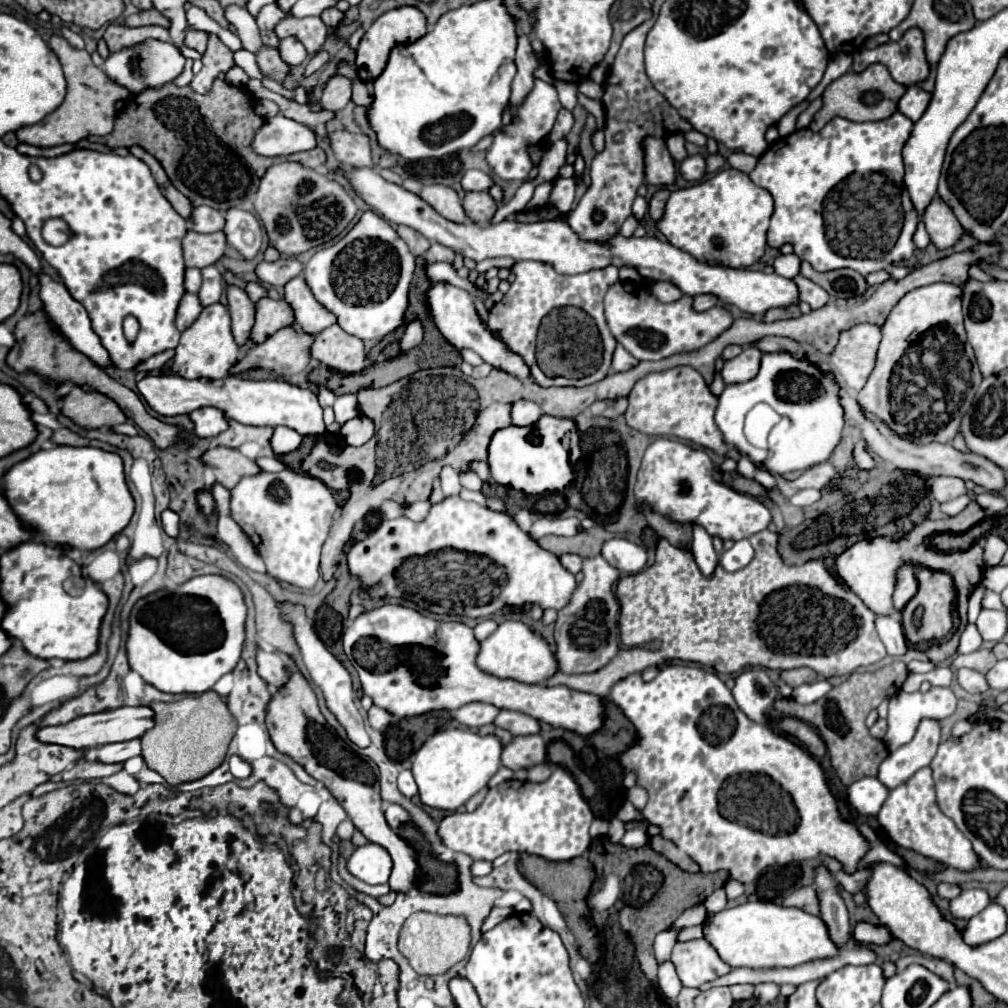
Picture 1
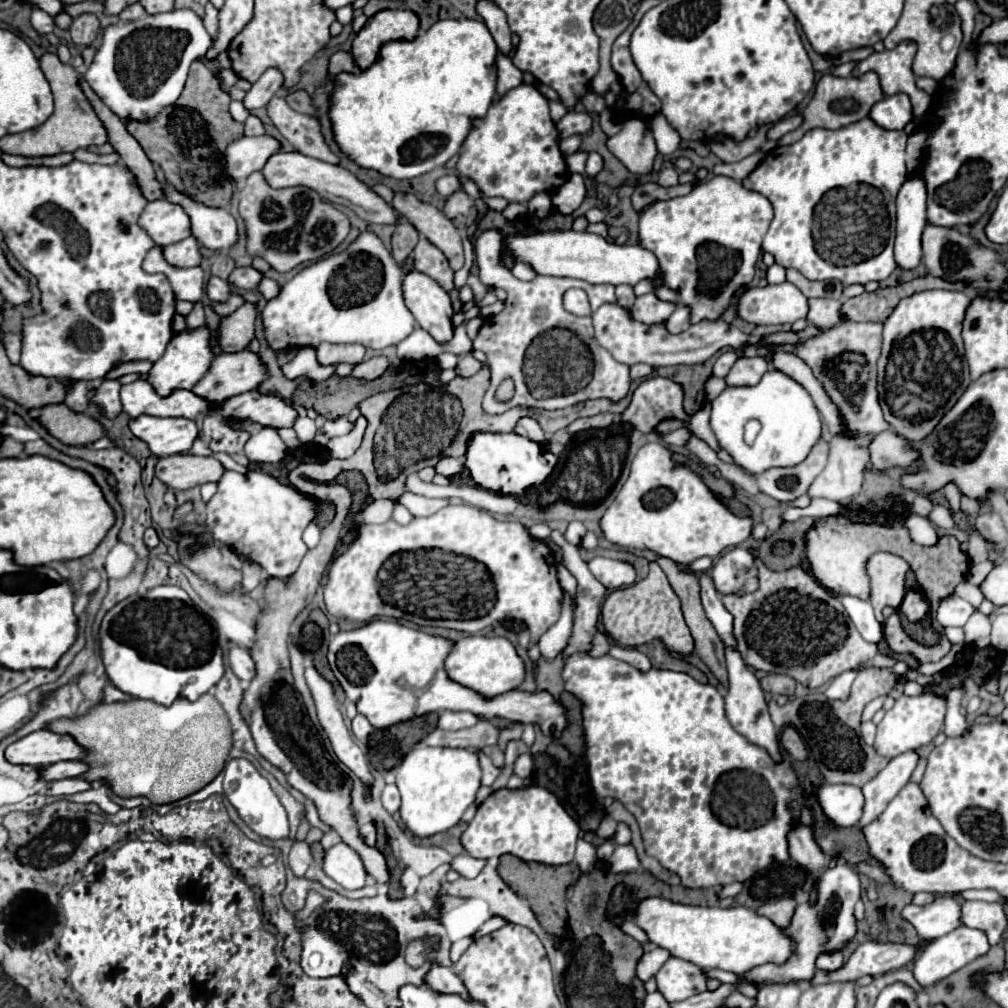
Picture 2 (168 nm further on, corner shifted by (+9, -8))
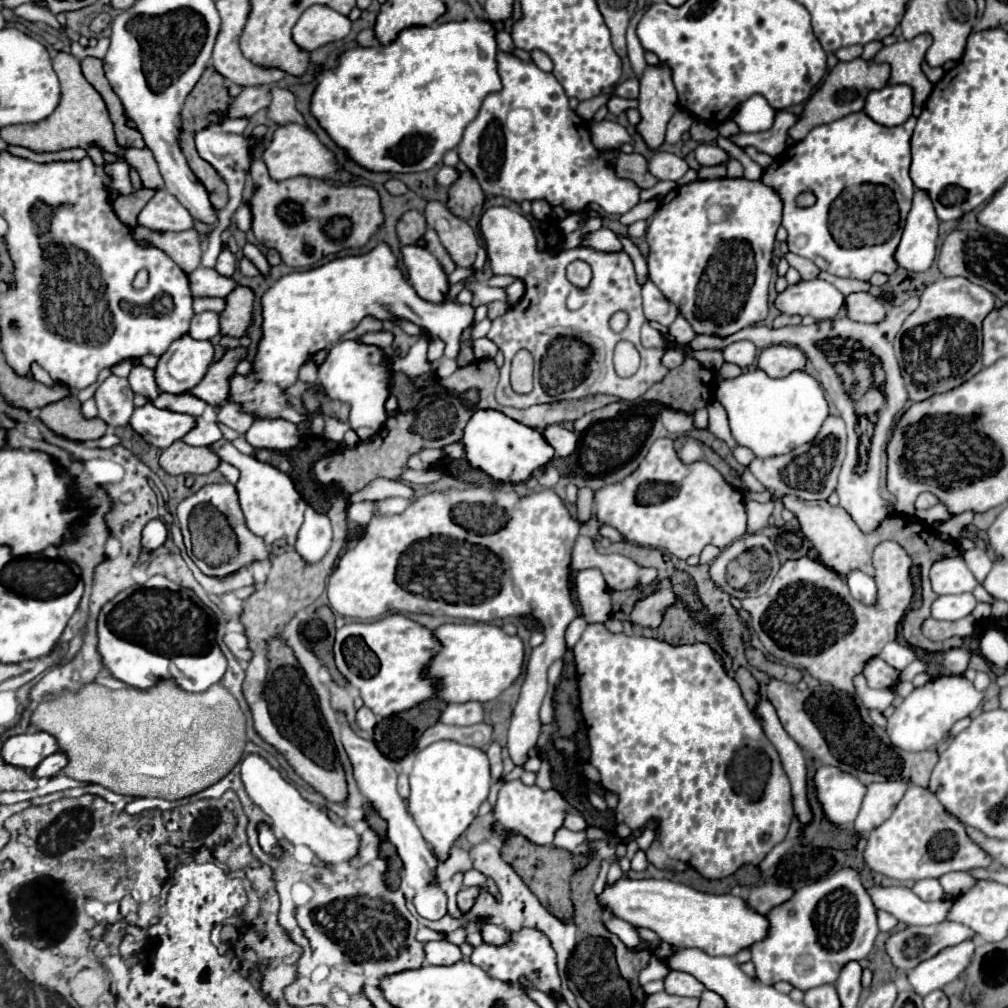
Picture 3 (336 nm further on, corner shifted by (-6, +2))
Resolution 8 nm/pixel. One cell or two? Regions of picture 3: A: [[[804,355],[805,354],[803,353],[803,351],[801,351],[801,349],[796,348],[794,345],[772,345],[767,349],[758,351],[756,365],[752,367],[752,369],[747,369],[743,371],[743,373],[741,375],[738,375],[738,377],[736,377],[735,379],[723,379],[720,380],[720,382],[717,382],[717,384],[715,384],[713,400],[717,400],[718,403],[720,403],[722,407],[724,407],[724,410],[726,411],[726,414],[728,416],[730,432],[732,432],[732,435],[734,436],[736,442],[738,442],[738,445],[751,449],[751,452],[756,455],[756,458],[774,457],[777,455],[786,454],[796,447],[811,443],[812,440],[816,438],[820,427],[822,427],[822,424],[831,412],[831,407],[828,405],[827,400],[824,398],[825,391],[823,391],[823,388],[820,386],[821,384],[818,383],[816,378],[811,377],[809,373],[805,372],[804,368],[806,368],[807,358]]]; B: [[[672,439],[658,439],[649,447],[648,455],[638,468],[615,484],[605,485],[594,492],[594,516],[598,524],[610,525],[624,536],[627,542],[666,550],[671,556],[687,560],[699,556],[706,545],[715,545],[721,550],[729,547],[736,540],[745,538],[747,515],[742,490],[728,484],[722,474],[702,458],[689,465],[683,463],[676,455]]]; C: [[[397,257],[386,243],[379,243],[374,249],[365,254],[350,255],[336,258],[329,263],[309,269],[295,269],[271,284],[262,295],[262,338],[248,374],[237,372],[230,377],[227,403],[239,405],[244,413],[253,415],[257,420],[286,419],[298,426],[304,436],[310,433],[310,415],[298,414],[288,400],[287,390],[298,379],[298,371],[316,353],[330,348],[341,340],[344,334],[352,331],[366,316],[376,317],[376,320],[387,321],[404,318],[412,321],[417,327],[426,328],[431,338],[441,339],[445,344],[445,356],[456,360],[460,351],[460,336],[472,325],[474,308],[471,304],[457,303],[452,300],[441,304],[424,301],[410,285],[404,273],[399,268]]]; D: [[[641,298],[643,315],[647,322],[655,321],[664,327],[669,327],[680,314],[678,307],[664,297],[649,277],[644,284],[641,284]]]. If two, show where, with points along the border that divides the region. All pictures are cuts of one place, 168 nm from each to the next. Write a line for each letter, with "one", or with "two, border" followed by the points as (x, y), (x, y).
A: two, border (754, 366), (759, 367), (769, 376), (775, 378), (786, 376), (794, 370), (804, 371)
B: one
C: one
D: one

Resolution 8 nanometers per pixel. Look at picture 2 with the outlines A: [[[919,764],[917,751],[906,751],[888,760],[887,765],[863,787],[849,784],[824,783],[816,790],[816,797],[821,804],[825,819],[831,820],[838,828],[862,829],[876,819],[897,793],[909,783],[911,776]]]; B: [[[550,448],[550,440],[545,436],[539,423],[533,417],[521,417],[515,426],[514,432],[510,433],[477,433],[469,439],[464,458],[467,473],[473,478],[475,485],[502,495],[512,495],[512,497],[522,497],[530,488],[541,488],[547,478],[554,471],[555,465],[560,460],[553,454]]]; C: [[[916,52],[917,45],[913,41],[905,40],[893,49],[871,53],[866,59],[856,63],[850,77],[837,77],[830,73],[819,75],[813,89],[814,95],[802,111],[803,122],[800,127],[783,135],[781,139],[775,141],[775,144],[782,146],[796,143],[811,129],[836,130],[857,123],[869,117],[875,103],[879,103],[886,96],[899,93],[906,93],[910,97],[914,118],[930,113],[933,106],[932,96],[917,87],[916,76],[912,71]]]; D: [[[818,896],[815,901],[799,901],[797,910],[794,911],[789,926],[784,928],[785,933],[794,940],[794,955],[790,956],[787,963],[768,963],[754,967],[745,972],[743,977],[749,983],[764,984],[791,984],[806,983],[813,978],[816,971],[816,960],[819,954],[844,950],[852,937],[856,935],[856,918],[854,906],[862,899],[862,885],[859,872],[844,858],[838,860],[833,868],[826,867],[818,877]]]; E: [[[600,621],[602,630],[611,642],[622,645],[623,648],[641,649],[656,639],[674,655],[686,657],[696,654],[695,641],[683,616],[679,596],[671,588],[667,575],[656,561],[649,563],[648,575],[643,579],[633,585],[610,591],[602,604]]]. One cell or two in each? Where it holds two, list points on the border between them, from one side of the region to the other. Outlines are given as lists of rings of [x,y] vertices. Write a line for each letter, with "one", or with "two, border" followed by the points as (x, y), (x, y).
A: two, border (862, 787), (861, 793), (864, 796), (864, 804), (858, 826)
B: two, border (513, 432), (531, 438), (548, 449)
C: two, border (852, 76), (872, 70), (878, 77), (882, 93), (885, 96)
D: one
E: one

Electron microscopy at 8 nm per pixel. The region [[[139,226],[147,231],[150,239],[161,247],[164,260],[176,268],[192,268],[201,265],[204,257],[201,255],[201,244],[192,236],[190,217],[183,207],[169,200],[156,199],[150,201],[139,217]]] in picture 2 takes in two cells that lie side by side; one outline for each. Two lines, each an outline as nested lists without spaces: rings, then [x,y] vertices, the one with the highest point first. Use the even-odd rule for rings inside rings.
[[[164,198],[150,201],[138,222],[158,247],[166,247],[192,236],[190,217],[185,209]]]
[[[193,236],[187,237],[172,243],[166,247],[161,247],[164,260],[176,268],[192,268],[201,265],[204,257],[201,255],[201,244]]]

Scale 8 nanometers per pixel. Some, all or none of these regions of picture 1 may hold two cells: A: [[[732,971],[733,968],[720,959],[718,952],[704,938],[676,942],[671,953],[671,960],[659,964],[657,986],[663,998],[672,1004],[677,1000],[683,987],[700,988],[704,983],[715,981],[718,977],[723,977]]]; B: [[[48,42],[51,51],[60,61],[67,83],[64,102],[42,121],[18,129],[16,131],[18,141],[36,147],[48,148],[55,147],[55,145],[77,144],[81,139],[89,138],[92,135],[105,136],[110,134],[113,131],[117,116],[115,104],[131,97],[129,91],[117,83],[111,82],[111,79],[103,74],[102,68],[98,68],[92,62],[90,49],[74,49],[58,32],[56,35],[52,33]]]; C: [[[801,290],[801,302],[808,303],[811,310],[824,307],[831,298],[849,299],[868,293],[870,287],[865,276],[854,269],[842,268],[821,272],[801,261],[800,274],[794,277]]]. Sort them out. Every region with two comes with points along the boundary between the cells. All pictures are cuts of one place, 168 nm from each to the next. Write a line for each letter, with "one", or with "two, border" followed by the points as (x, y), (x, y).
A: two, border (671, 960), (670, 962), (674, 967), (678, 980), (683, 986)
B: one
C: two, border (800, 274), (819, 284), (831, 297)

